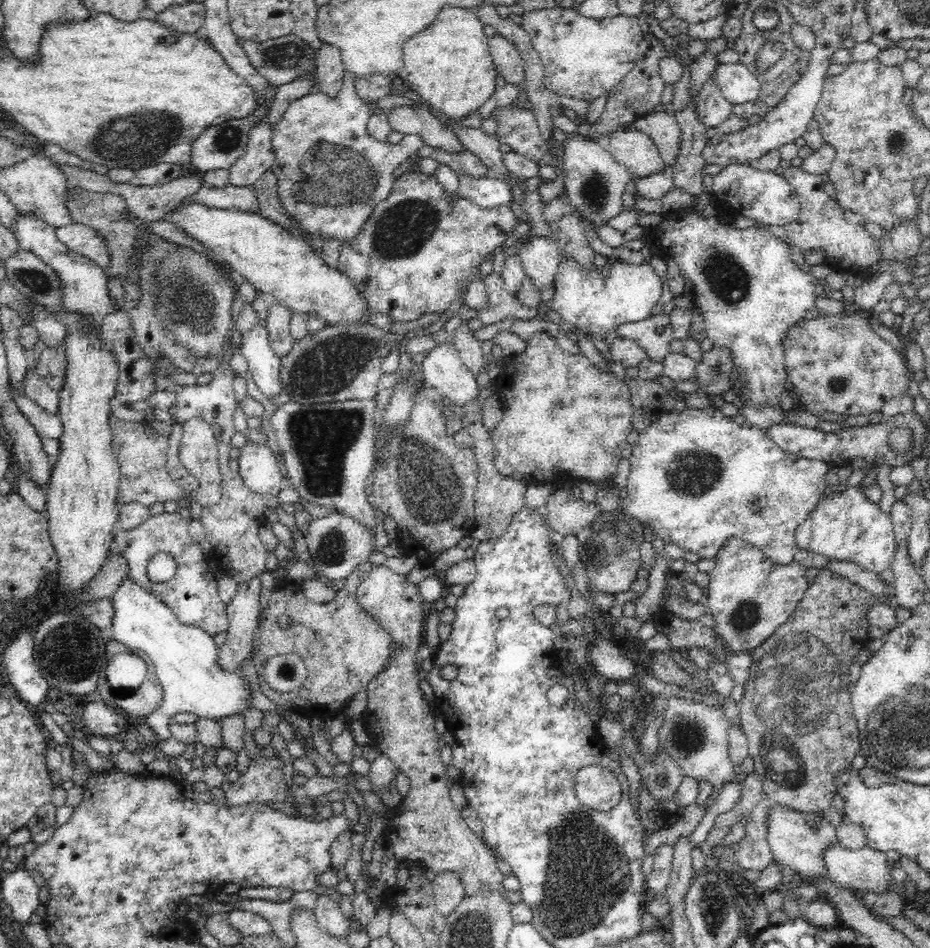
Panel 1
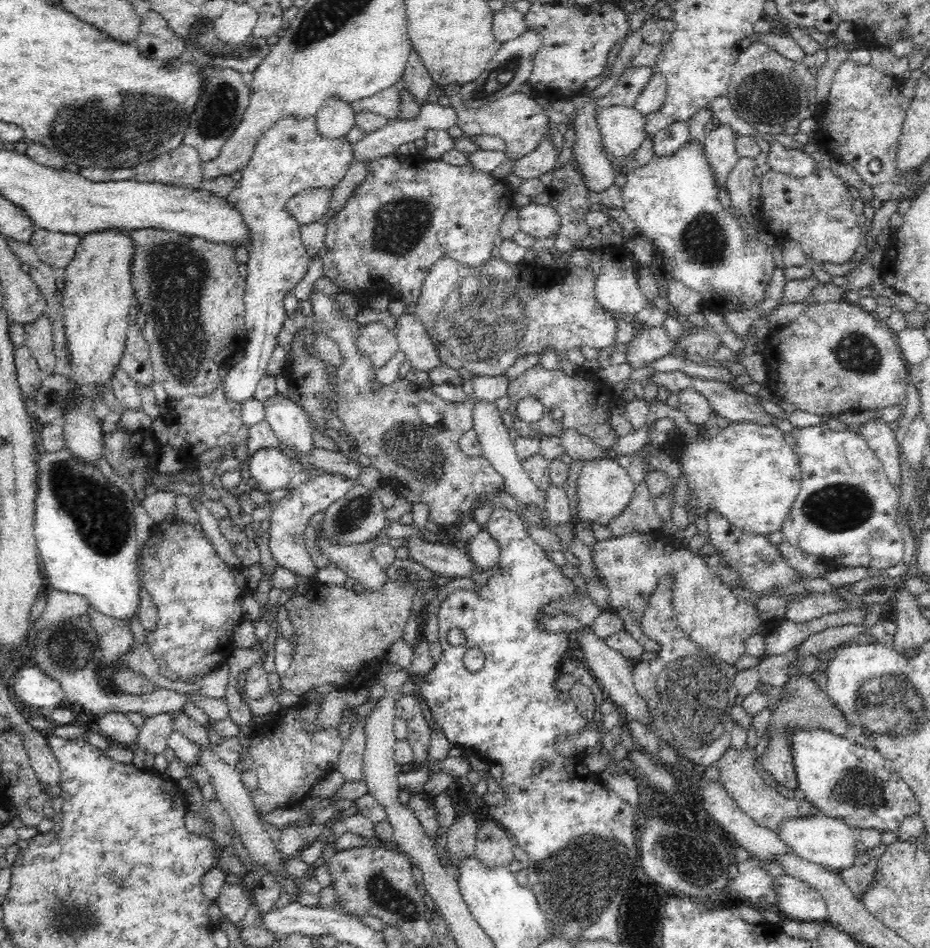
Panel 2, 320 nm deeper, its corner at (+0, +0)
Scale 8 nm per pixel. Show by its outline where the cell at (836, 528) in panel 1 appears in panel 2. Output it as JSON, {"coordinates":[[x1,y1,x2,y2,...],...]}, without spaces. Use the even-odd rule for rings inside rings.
{"coordinates":[[819,423,805,428,794,427,791,435,798,446,795,455,801,468,801,487,782,524,784,541,805,554,830,558,839,566,848,568,874,568,885,573,887,569,900,564,904,554,904,538,898,525,901,491,890,483,882,461,861,433,834,431,828,424]]}

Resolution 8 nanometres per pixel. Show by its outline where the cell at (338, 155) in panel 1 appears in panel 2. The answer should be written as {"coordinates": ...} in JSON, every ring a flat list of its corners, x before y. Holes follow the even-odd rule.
{"coordinates":[[316,116,306,119,285,117,274,124,256,144,252,158,241,170,242,179,237,182,234,189,227,195,226,203,233,206,243,216,246,226,249,228,249,245,247,246,247,277,245,296,245,329,246,343,244,358,231,367,223,378,223,389,227,400,235,400,244,404,246,400,253,398,257,384,264,377,268,360,271,358,284,322,284,297,286,293,306,274,310,255,302,250,298,243,298,231,301,224,288,213,286,205,298,194,312,188,335,188,346,174,353,162,353,144,346,140,345,136,336,139,326,139,318,135,316,131]]}

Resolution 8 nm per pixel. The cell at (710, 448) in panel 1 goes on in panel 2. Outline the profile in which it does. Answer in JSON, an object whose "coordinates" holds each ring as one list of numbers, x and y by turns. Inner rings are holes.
{"coordinates":[[735,422,716,436,705,438,701,433,692,442,685,442,685,438,673,432,666,445,670,446,672,455,682,470,682,479,686,480,686,511,689,511,690,493,695,492,696,517,705,516,712,509,738,528,752,534,767,536,772,532,781,532,784,519,789,515,801,487,799,460,792,446,786,442,782,430,774,425]]}

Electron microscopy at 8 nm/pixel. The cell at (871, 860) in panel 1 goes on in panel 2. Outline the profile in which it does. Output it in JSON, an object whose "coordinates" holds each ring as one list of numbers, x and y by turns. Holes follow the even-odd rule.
{"coordinates":[[822,814,806,816,806,818,786,819,783,820,777,828,778,838,782,840,786,846,789,846,794,854,814,864,820,865,826,868,826,870,835,872,839,872,843,868,848,868,853,865,855,854,857,853,854,846,855,842,858,841,859,834,860,831,858,829,850,828,844,821,829,818]]}

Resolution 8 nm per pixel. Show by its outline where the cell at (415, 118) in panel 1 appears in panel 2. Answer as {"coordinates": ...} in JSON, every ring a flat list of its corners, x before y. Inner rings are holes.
{"coordinates":[[395,85,369,98,356,100,354,103,350,103,350,107,352,107,355,116,360,112,372,112,384,116,389,121,394,121,400,114,400,106,402,106,400,98,402,98,400,97,400,88]]}

